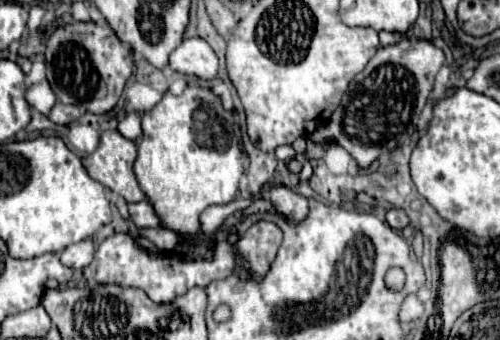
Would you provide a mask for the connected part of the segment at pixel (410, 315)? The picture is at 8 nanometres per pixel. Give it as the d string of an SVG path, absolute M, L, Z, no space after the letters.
M409 294L409 296L403 300L401 312L399 312L399 320L401 320L401 322L413 322L413 320L417 320L421 314L423 314L423 304L417 300L415 294Z

